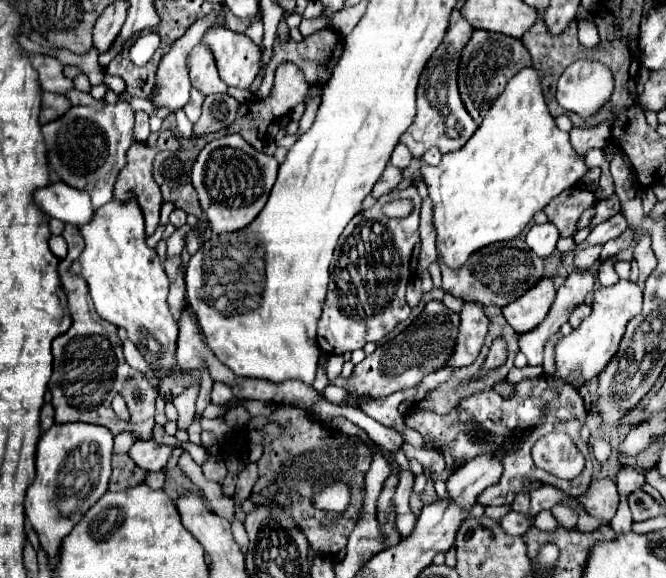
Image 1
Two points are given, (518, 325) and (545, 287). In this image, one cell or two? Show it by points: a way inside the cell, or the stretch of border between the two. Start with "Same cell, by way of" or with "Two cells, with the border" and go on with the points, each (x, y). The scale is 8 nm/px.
Same cell, by way of (525, 320)

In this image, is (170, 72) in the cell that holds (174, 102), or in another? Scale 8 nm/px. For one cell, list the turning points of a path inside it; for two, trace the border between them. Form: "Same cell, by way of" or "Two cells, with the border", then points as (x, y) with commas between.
Same cell, by way of (172, 86)

